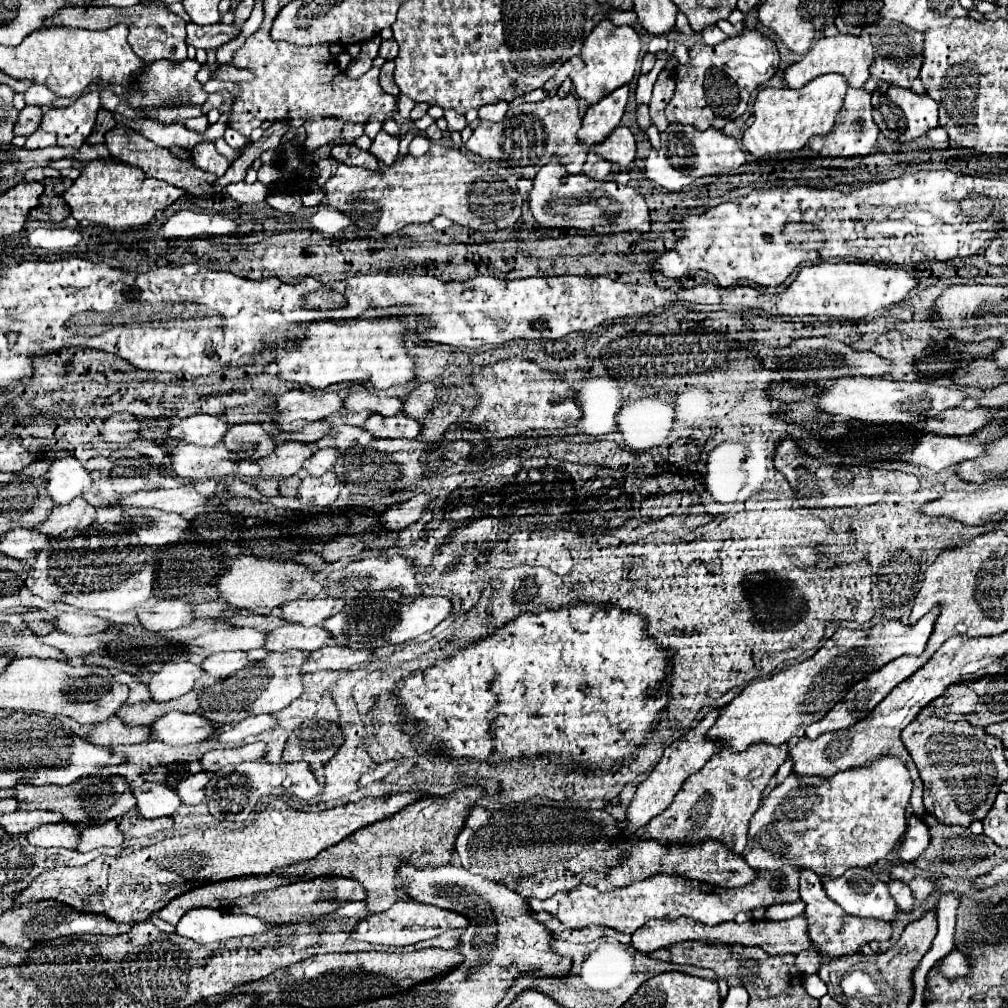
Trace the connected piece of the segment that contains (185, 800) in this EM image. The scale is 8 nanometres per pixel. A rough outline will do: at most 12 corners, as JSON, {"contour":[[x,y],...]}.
{"contour":[[209,773],[189,775],[179,783],[177,795],[183,805],[205,799]]}

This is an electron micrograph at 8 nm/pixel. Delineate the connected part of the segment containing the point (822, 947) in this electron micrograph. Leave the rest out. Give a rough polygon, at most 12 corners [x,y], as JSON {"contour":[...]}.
{"contour":[[801,871],[811,951],[797,955],[801,973],[821,961],[889,941],[891,925],[847,915],[829,901],[821,879]]}

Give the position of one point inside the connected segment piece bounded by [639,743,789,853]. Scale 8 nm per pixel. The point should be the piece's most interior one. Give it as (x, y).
(717, 802)

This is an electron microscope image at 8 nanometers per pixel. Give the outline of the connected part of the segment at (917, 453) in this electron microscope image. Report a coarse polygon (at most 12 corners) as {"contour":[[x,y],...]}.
{"contour":[[921,435],[899,459],[943,471],[975,459],[985,447],[973,437]]}

